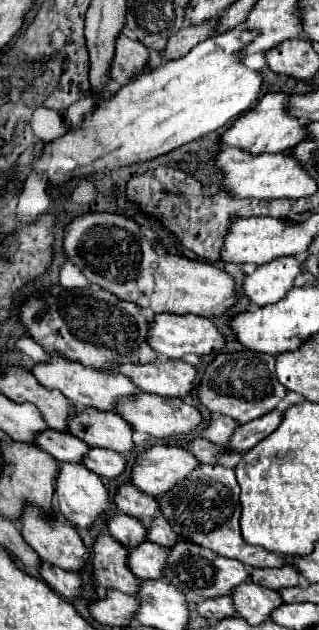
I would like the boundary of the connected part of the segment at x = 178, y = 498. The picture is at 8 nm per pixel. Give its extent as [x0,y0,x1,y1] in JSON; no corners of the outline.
[157,465,287,567]

